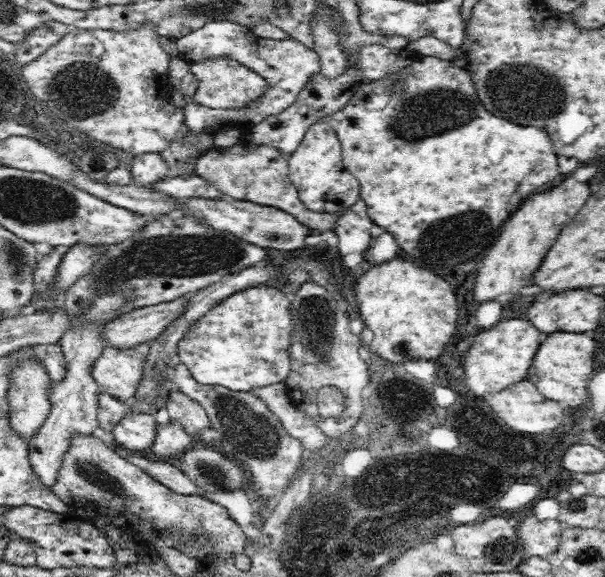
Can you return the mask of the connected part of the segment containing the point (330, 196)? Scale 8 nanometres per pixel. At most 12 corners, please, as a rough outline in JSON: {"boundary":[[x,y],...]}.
{"boundary":[[328,115],[309,127],[288,171],[309,210],[360,197]]}

